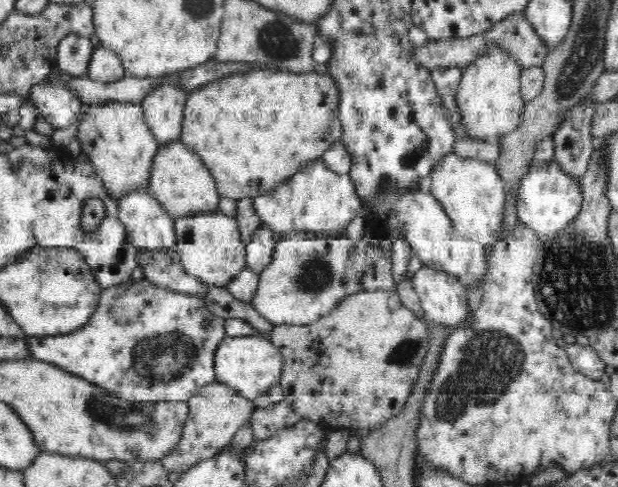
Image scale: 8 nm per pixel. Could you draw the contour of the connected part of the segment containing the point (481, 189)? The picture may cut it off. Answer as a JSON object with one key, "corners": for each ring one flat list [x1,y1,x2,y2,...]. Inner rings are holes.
{"corners":[[451,151,439,159,427,178,429,192,444,206,445,214,454,222,457,234,483,245,495,244,505,238,505,232,501,230,505,191,493,164,459,157]]}

